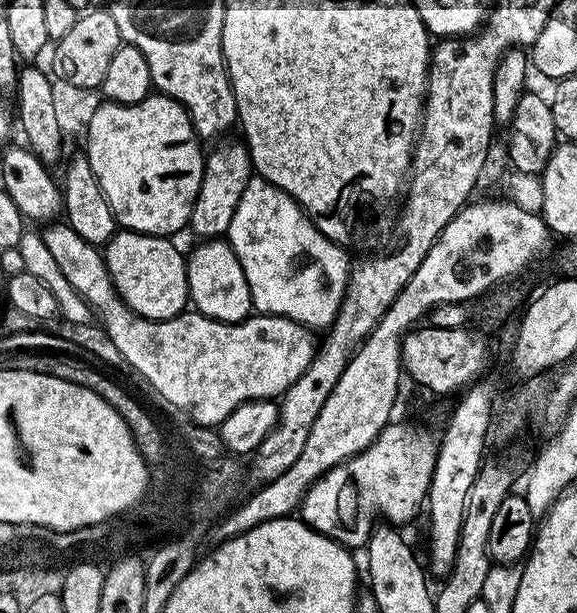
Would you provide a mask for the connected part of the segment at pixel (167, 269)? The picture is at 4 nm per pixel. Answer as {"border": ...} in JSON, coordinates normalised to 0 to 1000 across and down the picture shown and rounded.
{"border":[[[208,374],[179,405],[198,471],[220,501],[250,520],[300,520],[303,514],[317,514],[328,499],[322,416],[298,395],[281,383]]]}

